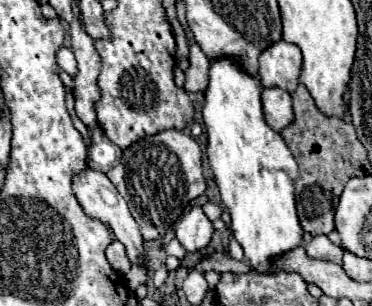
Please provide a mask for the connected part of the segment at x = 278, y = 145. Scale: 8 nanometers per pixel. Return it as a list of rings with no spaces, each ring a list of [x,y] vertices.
[[[216,59],[210,63],[210,83],[204,93],[204,125],[208,133],[206,155],[210,167],[214,171],[214,181],[220,189],[222,203],[230,211],[232,237],[242,245],[244,259],[258,273],[270,273],[272,261],[294,247],[302,245],[302,227],[296,215],[296,197],[294,197],[294,181],[298,179],[298,163],[288,151],[280,133],[272,131],[262,115],[260,103],[260,83],[258,79],[246,75],[236,61],[232,59]]]

